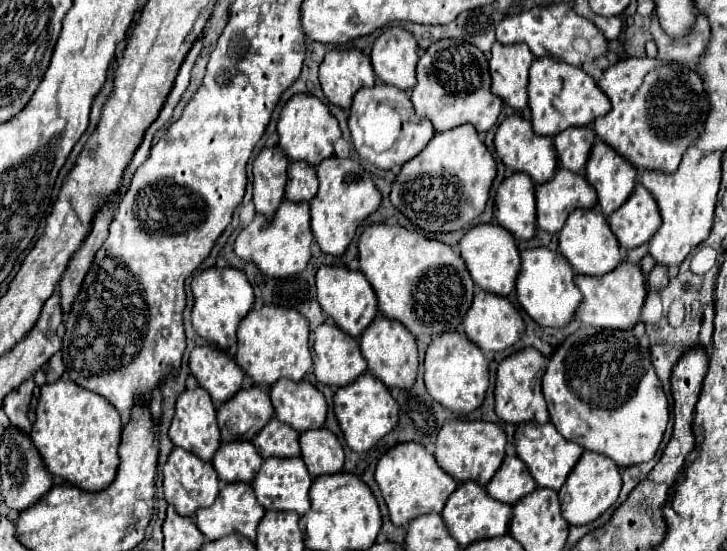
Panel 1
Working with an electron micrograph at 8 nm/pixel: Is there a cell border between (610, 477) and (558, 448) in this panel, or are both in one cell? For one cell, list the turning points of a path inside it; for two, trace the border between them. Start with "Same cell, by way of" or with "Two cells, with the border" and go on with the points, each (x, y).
Two cells, with the border (558, 492), (565, 484), (571, 469), (576, 467), (577, 461), (581, 458), (584, 450)

